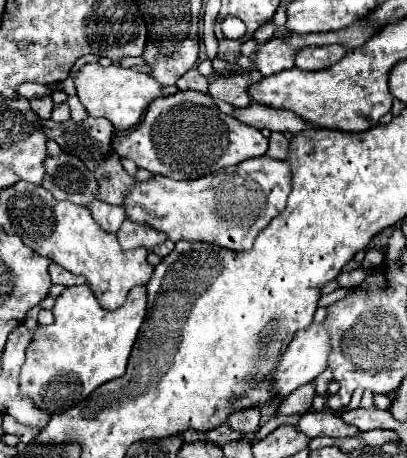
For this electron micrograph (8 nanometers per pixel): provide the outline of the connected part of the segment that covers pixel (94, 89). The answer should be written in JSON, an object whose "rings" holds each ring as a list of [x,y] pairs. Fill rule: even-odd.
{"rings":[[[86,64],[76,74],[76,94],[86,108],[88,116],[92,118],[108,118],[116,130],[132,128],[136,122],[140,122],[146,106],[162,96],[162,86],[144,72],[134,72],[132,68],[122,66],[108,66],[102,68],[96,64]]]}

